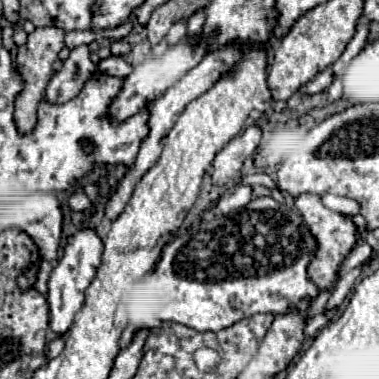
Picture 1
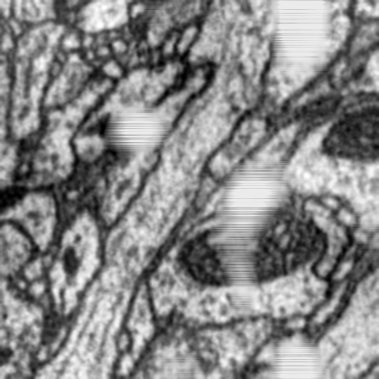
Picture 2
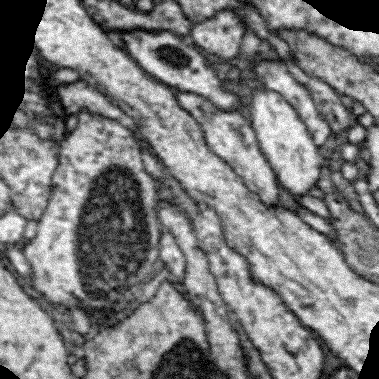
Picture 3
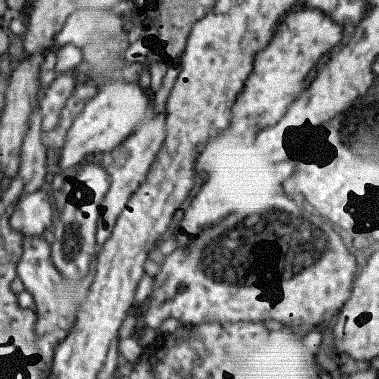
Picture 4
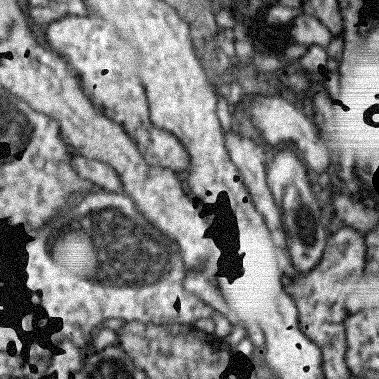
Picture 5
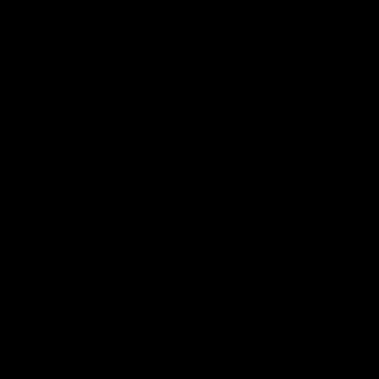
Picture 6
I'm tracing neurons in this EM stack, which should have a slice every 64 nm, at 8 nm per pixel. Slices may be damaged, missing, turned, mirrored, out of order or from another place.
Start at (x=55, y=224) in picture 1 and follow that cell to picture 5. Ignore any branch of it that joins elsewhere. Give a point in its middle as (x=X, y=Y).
(x=348, y=212)

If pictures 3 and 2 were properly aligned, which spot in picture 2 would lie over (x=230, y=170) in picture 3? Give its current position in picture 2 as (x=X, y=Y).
(x=157, y=158)

